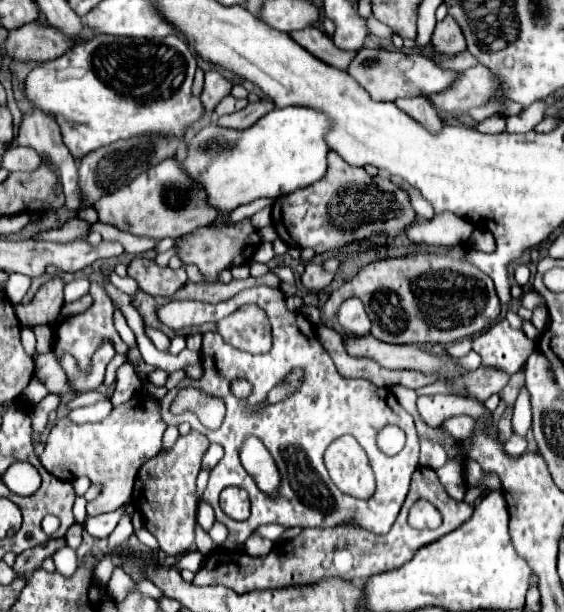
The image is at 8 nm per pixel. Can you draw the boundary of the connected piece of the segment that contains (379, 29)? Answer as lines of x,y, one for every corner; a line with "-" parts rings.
373,16
367,18
367,26
369,26
369,31
371,34
383,38
383,40
391,40
391,36
395,34
389,26
379,22

